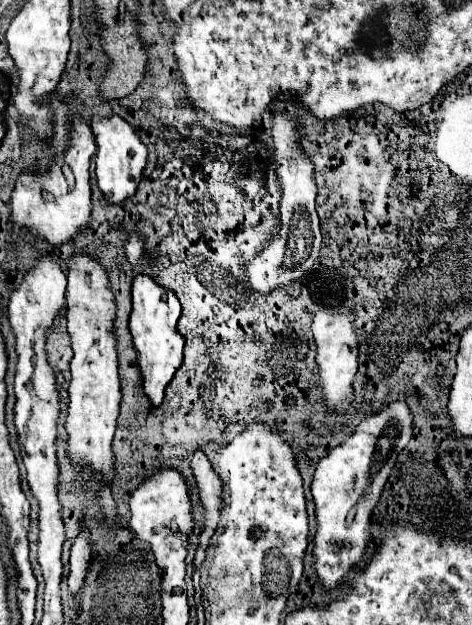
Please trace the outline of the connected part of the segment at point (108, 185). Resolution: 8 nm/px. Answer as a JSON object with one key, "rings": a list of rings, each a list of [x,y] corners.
{"rings":[[[118,116],[104,118],[104,120],[92,118],[92,132],[94,132],[94,140],[96,140],[96,180],[98,180],[98,188],[102,190],[106,202],[120,204],[126,198],[134,196],[134,192],[136,192],[136,186],[142,178],[142,170],[146,166],[146,156],[148,156],[146,146],[140,142],[134,128]]]}

